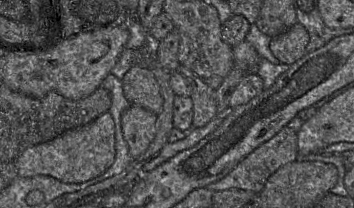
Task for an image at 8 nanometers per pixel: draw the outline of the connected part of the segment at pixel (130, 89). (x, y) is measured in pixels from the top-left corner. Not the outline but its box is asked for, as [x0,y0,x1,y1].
[122,65,163,116]

